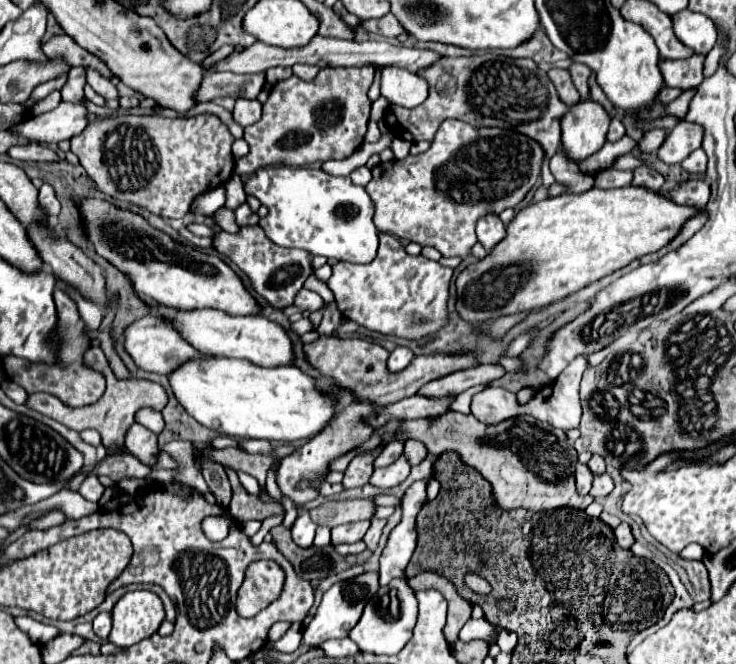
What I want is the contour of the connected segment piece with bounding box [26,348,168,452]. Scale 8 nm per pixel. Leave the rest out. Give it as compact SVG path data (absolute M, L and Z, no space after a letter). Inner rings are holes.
M92 348L86 352L86 364L92 366L94 370L100 370L104 376L106 376L106 392L102 394L102 398L90 406L82 406L82 408L70 408L66 404L62 404L62 400L58 400L56 396L52 394L46 394L46 392L36 392L36 394L30 394L26 406L30 406L32 410L44 414L44 416L50 416L54 420L58 420L60 424L76 430L76 432L82 432L86 428L94 428L100 432L102 436L102 444L108 448L108 450L114 450L116 452L124 452L124 438L126 438L126 430L136 424L136 412L140 408L152 408L152 410L162 410L166 404L168 404L168 394L166 390L158 384L158 382L152 382L152 380L138 380L134 376L130 378L116 378L114 370L110 368L110 362L106 360L104 352L100 348Z

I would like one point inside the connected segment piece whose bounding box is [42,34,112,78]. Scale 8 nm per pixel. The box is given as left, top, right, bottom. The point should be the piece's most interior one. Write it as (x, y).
(62, 46)

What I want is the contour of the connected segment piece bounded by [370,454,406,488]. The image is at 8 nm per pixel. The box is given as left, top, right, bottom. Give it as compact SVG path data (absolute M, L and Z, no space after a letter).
M402 454L394 464L386 466L386 468L376 468L370 482L380 488L390 488L390 486L400 484L404 478L406 478L406 474L404 474L404 454Z

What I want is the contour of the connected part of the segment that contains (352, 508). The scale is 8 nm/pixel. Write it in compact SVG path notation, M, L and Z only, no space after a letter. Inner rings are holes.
M330 500L324 502L318 508L310 510L310 518L314 518L316 524L320 526L340 526L346 522L358 522L358 520L370 520L374 514L374 502L368 500Z

